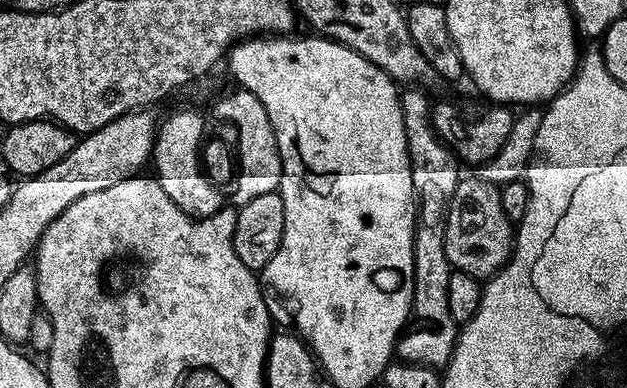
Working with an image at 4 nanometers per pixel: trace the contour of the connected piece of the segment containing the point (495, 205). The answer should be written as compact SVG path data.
M478 175L464 176L459 182L457 191L453 191L453 203L449 203L449 215L445 227L445 255L449 259L452 270L468 273L480 279L490 279L504 268L511 257L513 248L513 222L501 211L501 195L499 189L482 181Z

